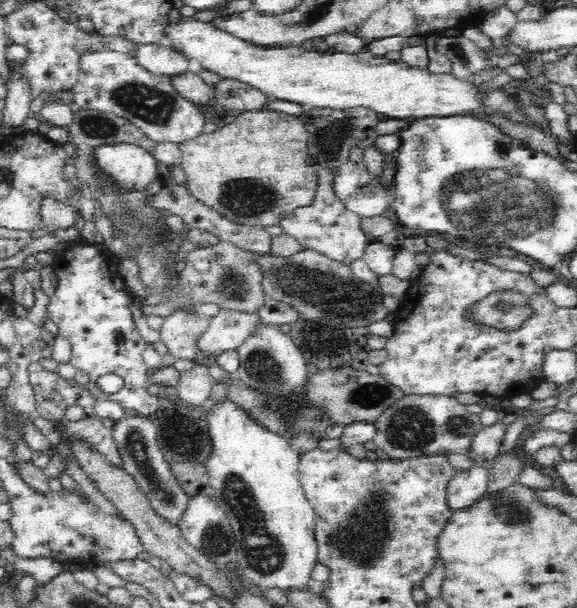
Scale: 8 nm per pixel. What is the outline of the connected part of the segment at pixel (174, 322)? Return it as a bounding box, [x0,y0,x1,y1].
[160,311,209,361]

